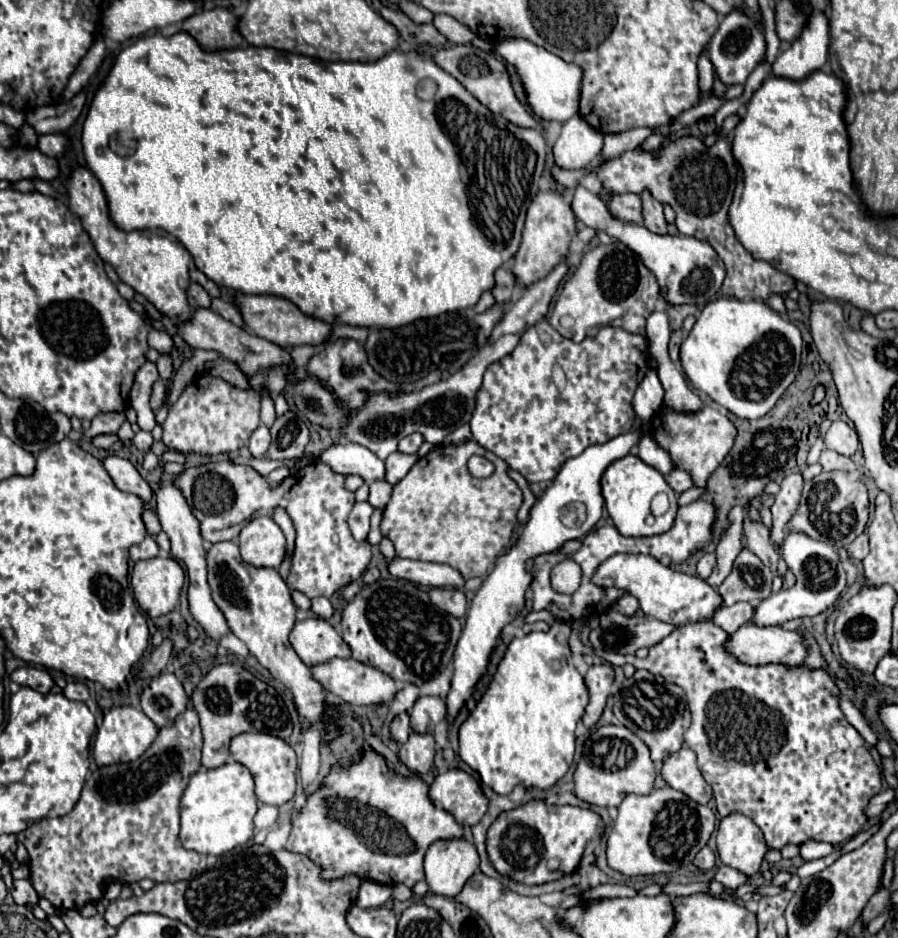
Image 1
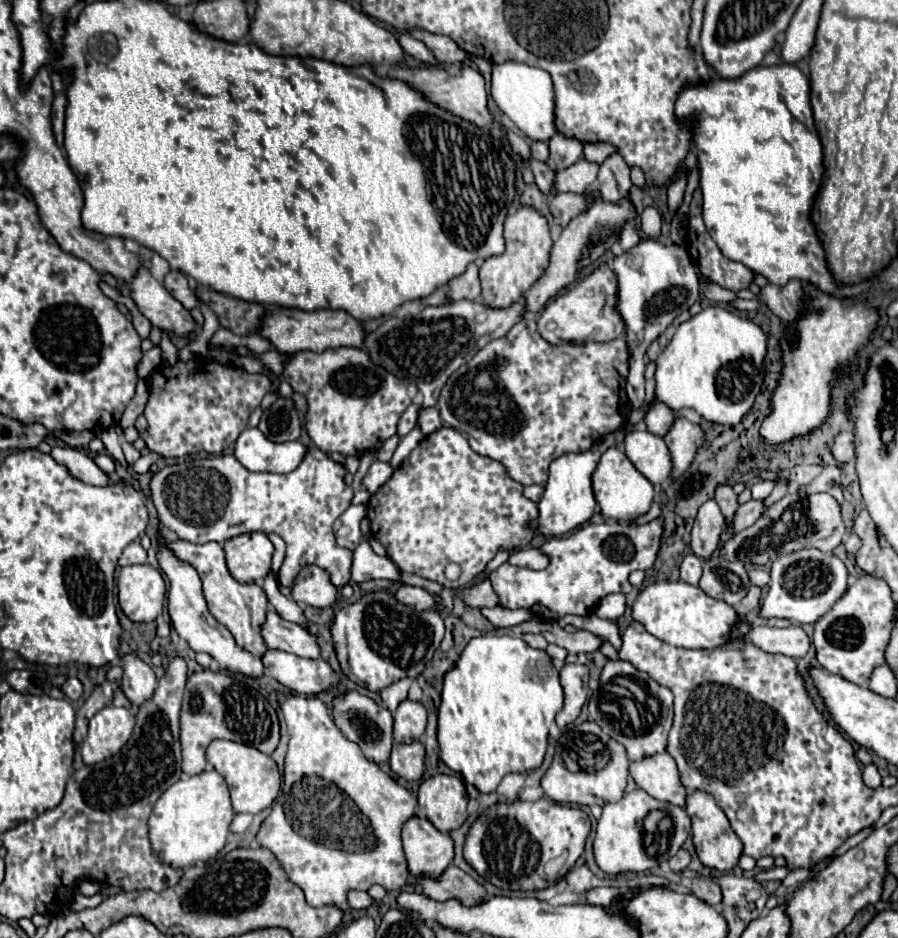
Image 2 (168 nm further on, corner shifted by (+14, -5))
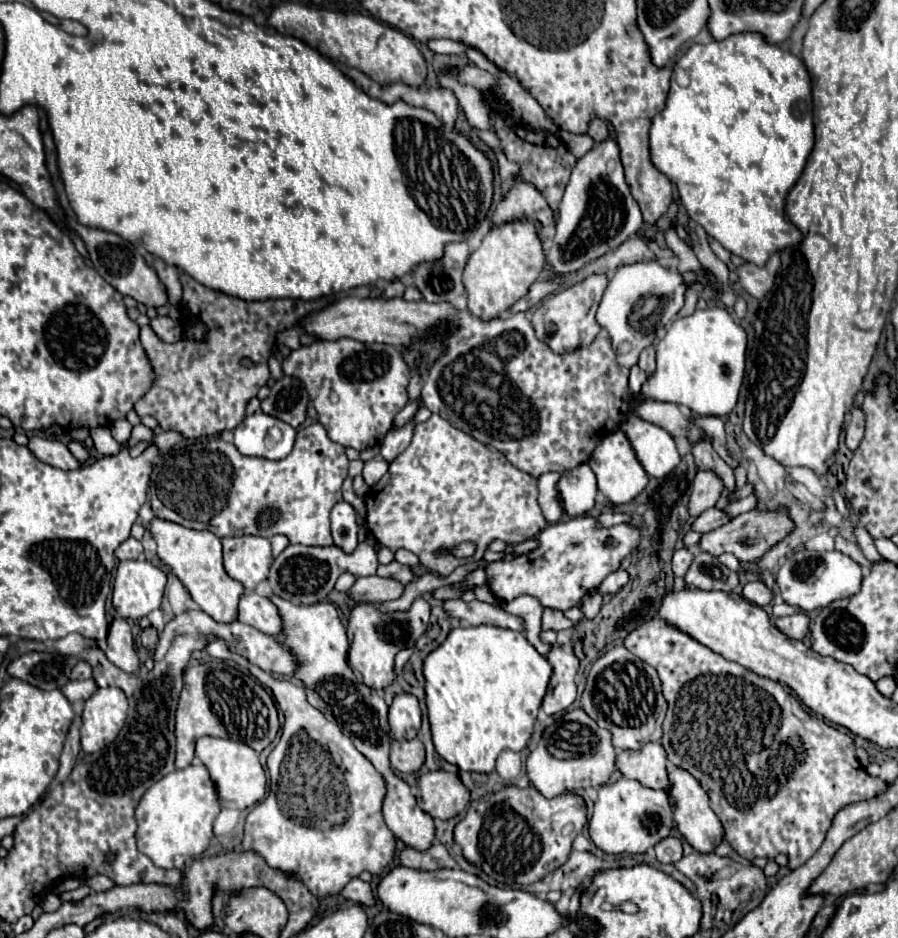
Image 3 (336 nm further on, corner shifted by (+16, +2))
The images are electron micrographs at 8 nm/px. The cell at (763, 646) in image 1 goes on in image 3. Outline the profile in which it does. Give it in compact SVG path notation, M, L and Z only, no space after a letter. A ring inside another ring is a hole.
M796 613L796 615L790 615L790 617L780 617L774 621L774 625L784 633L788 635L790 639L798 639L802 641L808 633L808 625L810 625L810 619L808 615L804 613Z

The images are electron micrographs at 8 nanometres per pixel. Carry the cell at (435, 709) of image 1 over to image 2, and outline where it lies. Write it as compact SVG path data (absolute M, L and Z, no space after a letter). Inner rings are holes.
M404 700L394 712L394 742L410 744L422 736L426 728L426 708L420 702Z

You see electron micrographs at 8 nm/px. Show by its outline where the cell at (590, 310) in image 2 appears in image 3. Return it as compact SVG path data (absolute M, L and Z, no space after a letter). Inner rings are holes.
M594 273L594 275L588 275L584 281L560 291L558 295L550 295L548 299L544 299L542 305L536 307L532 313L532 325L536 329L536 337L540 341L548 343L552 349L556 349L556 353L572 351L572 349L578 349L582 345L590 345L592 339L602 329L596 321L594 307L598 307L606 285L608 285L606 275Z

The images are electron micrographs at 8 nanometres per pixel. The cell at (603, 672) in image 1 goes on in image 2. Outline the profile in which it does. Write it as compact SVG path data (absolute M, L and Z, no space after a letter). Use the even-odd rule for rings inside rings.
M564 664L560 670L560 684L564 688L564 706L556 716L556 724L566 728L578 718L588 698L588 668L582 664Z

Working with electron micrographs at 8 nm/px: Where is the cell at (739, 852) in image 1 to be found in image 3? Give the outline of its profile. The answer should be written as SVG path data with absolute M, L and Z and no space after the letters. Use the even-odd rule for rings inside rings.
M670 769L670 797L674 809L674 821L678 831L684 839L698 851L698 853L714 853L714 849L724 841L724 825L718 815L710 807L708 793L700 787L700 783L684 769Z

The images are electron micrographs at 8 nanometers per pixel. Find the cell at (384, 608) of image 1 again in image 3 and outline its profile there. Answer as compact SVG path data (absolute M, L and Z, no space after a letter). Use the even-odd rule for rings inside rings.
M418 597L410 609L382 613L378 603L356 603L350 609L348 635L350 635L350 653L348 663L354 671L362 675L362 681L372 689L384 689L394 679L394 659L398 651L414 647L416 641L428 631L430 621L430 603L424 597Z

